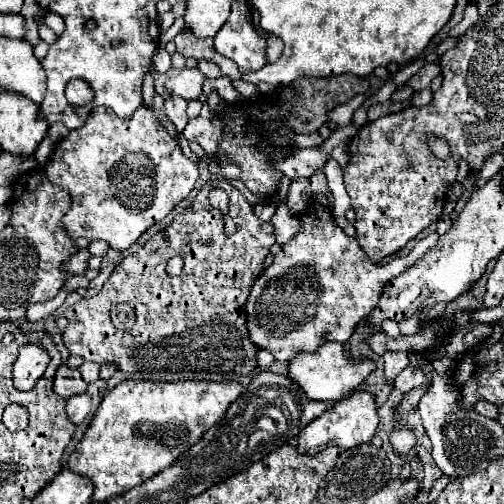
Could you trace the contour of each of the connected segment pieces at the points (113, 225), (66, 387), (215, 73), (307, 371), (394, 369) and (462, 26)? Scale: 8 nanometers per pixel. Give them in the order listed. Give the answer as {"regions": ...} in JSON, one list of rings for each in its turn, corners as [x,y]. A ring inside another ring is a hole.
{"regions":[[[[105,106],[91,110],[89,122],[85,122],[81,130],[71,130],[61,142],[55,144],[55,150],[45,164],[45,174],[53,184],[69,190],[73,198],[73,204],[63,218],[69,236],[83,236],[91,242],[105,240],[117,250],[127,250],[145,230],[161,222],[179,202],[189,196],[199,178],[197,164],[181,152],[161,120],[145,106],[141,106],[131,120],[117,118],[113,110],[105,110]]],[[[59,366],[55,380],[53,380],[53,390],[55,394],[59,394],[61,398],[71,398],[77,394],[83,394],[87,390],[87,382],[83,378],[79,378],[79,370],[67,368],[67,366]]],[[[199,60],[199,70],[201,70],[201,72],[205,74],[205,78],[209,78],[209,80],[221,78],[219,66],[217,66],[215,62],[211,62],[211,60]]],[[[325,342],[315,352],[303,352],[291,358],[287,376],[305,392],[309,400],[327,402],[327,400],[341,400],[349,396],[373,370],[375,370],[375,364],[371,360],[355,362],[343,354],[343,346],[339,342]]],[[[385,352],[383,360],[385,360],[385,376],[389,380],[393,380],[403,368],[409,366],[407,352]]],[[[467,4],[462,21],[449,32],[447,38],[463,35],[478,19],[479,13],[477,8],[473,4]]]]}

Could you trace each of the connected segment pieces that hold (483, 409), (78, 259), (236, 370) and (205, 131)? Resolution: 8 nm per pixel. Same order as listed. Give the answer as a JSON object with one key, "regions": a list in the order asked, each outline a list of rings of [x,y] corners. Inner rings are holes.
{"regions":[[[[477,400],[475,406],[473,406],[473,410],[475,410],[477,414],[485,416],[485,418],[497,418],[497,416],[499,416],[497,406],[495,406],[495,404],[489,404],[489,402],[485,402],[485,400]]],[[[79,250],[73,258],[69,258],[69,262],[65,262],[65,270],[73,274],[83,274],[89,266],[89,258],[91,258],[89,250]]],[[[227,180],[205,184],[193,206],[185,212],[177,214],[169,228],[157,232],[149,242],[145,242],[139,250],[131,252],[127,258],[115,266],[113,274],[105,282],[103,290],[93,298],[83,298],[81,302],[69,306],[65,310],[65,318],[69,320],[63,330],[63,342],[69,354],[81,356],[83,360],[97,364],[115,364],[121,372],[219,372],[219,374],[239,374],[247,376],[257,368],[257,346],[249,340],[247,330],[247,314],[245,302],[253,282],[265,270],[263,262],[269,254],[269,248],[275,244],[273,224],[263,222],[253,214],[253,206],[245,200],[245,196],[233,188]],[[213,188],[223,188],[229,196],[229,216],[235,220],[237,232],[233,236],[225,236],[225,214],[209,204],[209,192]],[[173,256],[183,256],[185,266],[183,272],[173,278],[167,274],[165,266]],[[115,304],[129,304],[137,312],[137,324],[131,330],[117,330],[111,326],[109,310]]],[[[193,118],[187,122],[183,136],[197,142],[207,154],[215,154],[217,138],[221,138],[221,120],[219,118]]]]}

